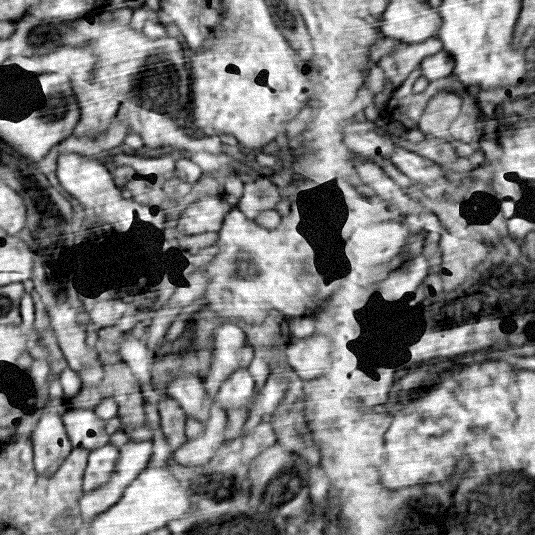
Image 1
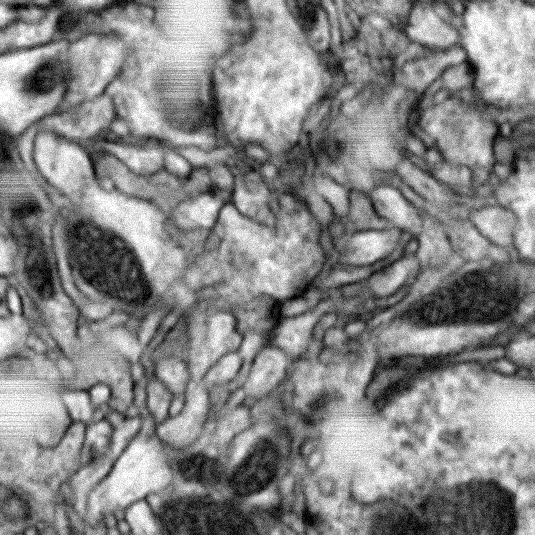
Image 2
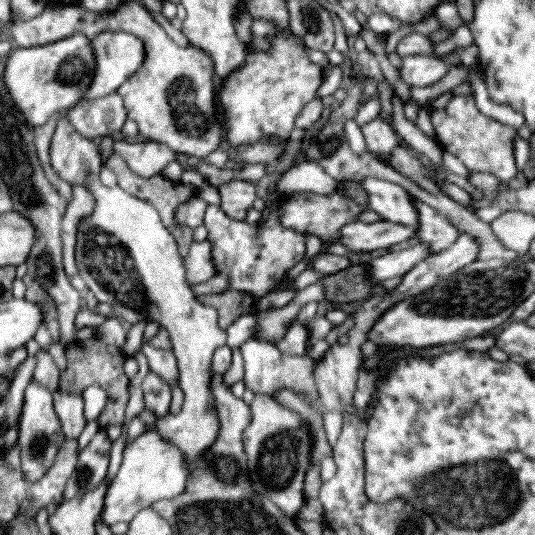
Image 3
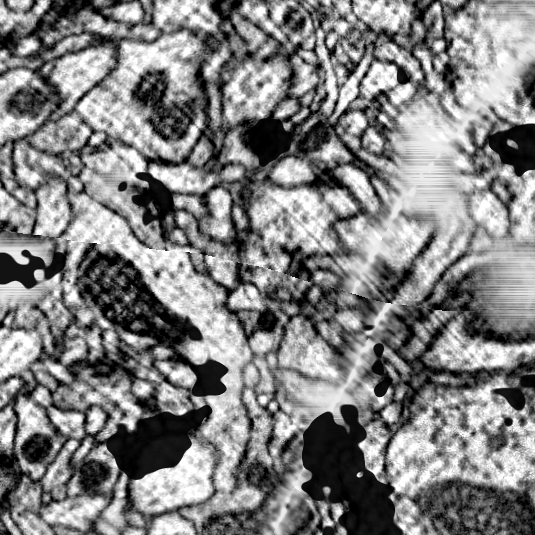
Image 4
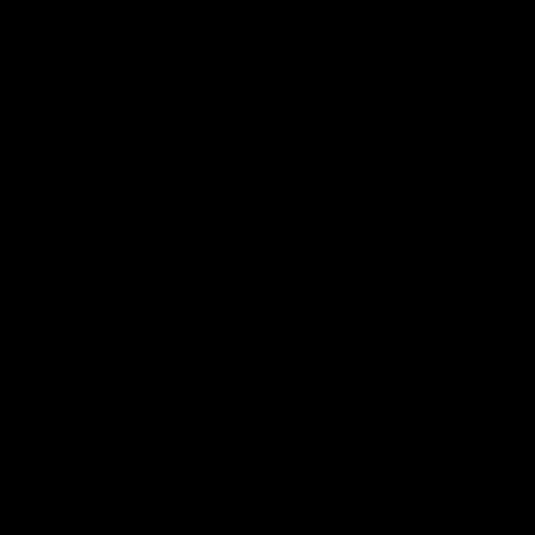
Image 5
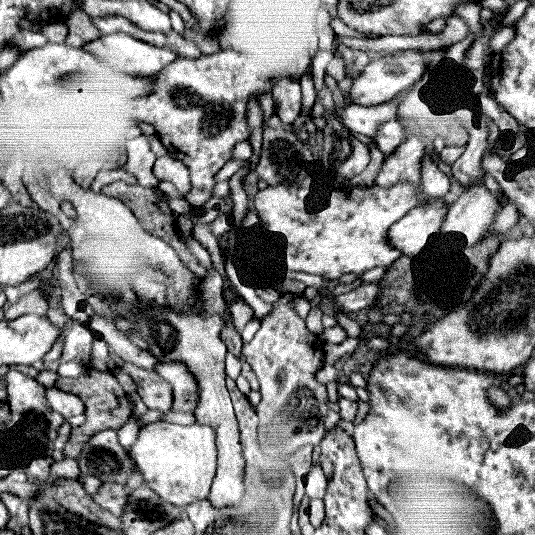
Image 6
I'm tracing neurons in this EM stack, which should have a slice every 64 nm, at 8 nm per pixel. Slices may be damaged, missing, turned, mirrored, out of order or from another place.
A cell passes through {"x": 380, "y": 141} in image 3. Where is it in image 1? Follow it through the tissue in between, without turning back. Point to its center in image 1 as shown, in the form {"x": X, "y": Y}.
{"x": 370, "y": 145}

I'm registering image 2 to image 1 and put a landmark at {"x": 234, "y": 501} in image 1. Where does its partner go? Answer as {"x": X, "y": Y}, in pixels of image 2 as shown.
{"x": 201, "y": 482}

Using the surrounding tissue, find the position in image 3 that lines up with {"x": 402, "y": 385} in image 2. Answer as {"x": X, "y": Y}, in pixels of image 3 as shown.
{"x": 393, "y": 375}

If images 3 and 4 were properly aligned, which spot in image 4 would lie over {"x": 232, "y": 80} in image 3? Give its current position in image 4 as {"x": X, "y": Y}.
{"x": 214, "y": 63}

